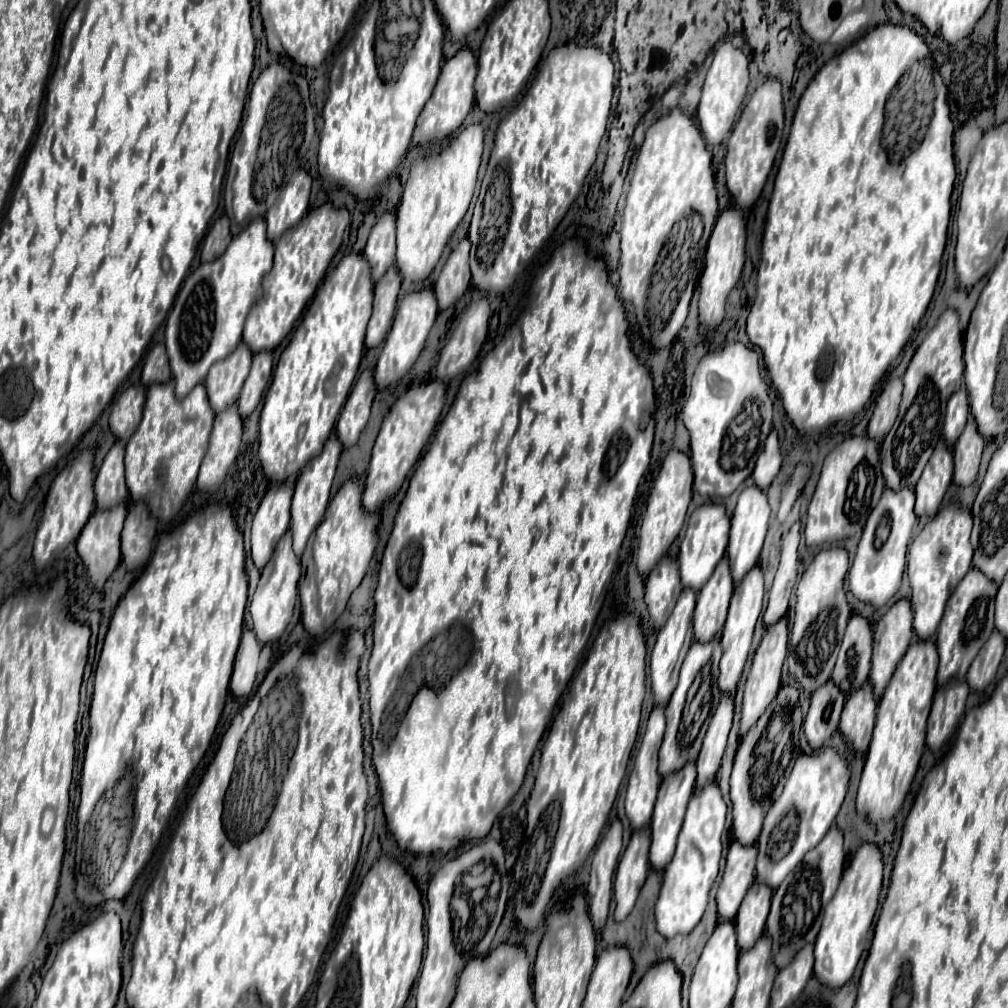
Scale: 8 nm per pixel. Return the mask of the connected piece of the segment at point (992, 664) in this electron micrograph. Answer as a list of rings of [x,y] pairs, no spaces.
[[[993,632],[987,644],[983,646],[983,652],[979,652],[979,656],[975,658],[975,664],[971,664],[967,674],[967,682],[973,692],[983,692],[993,682],[997,668],[1001,664],[1005,646],[1007,646],[1007,640],[999,636],[999,632]]]

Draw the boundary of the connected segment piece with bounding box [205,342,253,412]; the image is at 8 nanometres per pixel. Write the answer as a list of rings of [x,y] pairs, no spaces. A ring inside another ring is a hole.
[[[241,342],[239,348],[231,356],[227,356],[227,360],[221,360],[219,364],[215,364],[215,368],[211,368],[205,380],[205,388],[209,394],[211,408],[215,412],[221,412],[237,402],[243,382],[249,376],[251,358],[253,354]]]

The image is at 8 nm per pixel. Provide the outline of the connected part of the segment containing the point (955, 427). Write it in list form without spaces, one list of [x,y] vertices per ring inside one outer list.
[[[961,386],[961,390],[955,392],[947,404],[947,414],[943,424],[943,438],[947,446],[953,446],[957,442],[967,420],[969,420],[969,400],[967,400],[965,388]]]

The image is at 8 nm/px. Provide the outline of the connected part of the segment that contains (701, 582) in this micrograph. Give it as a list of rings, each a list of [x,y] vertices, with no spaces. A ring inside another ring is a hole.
[[[705,504],[691,514],[685,538],[679,548],[679,572],[683,588],[693,588],[695,592],[699,592],[705,586],[705,582],[711,578],[711,572],[725,554],[727,540],[729,540],[729,516],[723,504]]]

